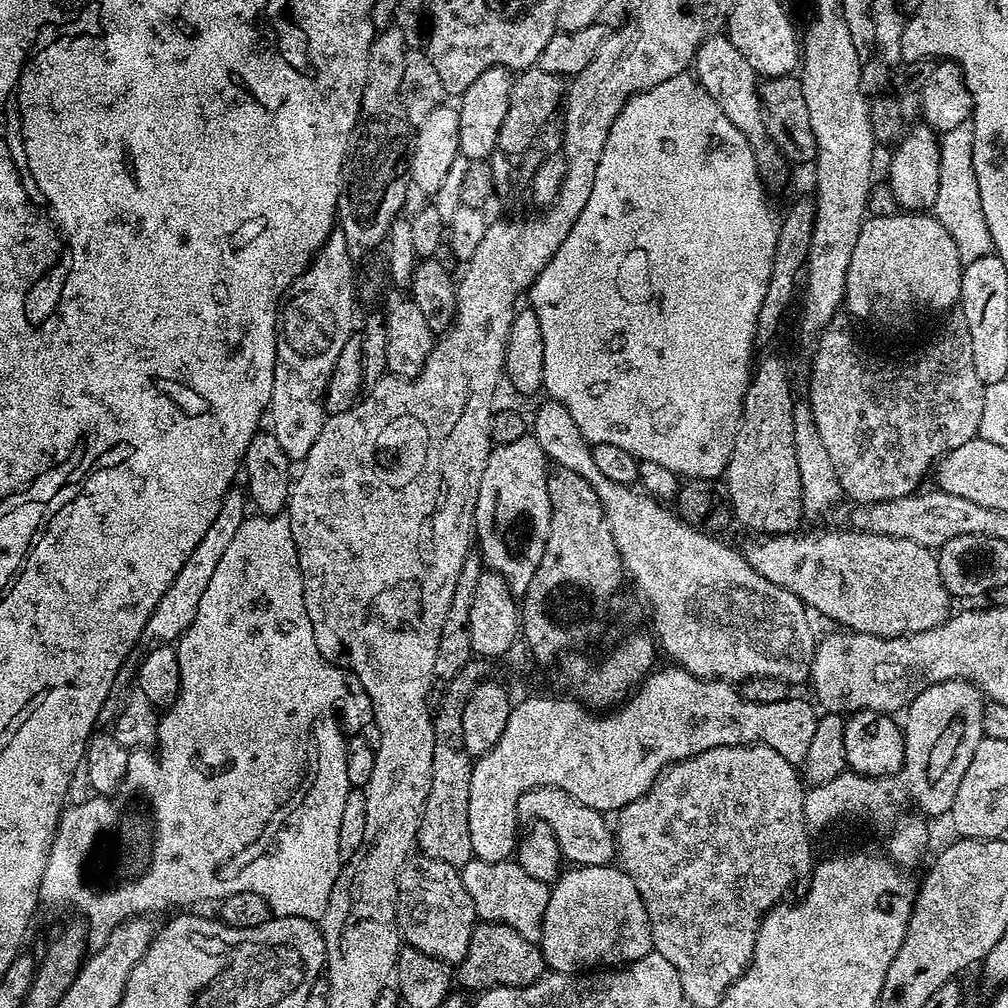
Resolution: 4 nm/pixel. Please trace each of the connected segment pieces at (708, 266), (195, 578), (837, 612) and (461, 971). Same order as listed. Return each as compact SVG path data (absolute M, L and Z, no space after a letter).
M691 75L670 78L624 103L606 138L594 178L594 190L590 190L590 198L582 214L578 214L578 222L574 222L570 234L562 246L558 246L530 289L530 307L538 314L538 322L542 326L543 391L570 410L570 418L578 422L578 430L589 445L622 446L622 450L634 454L637 460L658 462L658 466L666 466L666 470L680 478L719 480L727 473L732 440L740 425L740 412L744 409L744 395L754 364L752 350L756 343L758 312L766 297L771 267L775 262L778 220L772 217L772 208L764 191L766 185L760 178L750 142L746 142L742 130L722 114L718 102L714 102L714 98L710 98L710 94L706 94L704 87Z
M230 490L223 497L222 506L218 510L218 518L210 522L210 530L202 534L202 542L198 542L190 558L182 562L182 570L178 570L178 578L174 578L174 582L168 587L166 594L162 594L158 606L150 614L142 637L145 645L175 645L181 634L194 622L194 614L198 614L198 602L202 602L202 594L206 586L210 586L210 578L214 574L214 569L218 567L218 562L222 562L222 554L226 554L226 546L234 542L234 534L238 534L242 522L246 519L248 504L245 495L241 491L240 493L236 491Z
M855 530L847 531L848 532L820 532L817 536L804 536L805 534L764 536L763 538L753 539L756 541L754 541L748 549L743 549L742 555L755 572L762 574L762 578L774 582L774 586L782 586L786 590L790 590L804 604L805 608L811 610L813 613L821 612L826 619L833 620L833 622L836 623L833 625L850 632L865 632L871 636L907 636L912 632L925 632L931 628L937 628L938 625L944 623L944 621L948 619L950 615L950 609L948 609L950 597L942 580L937 553L933 551L933 549L927 548L926 546L918 546L918 542L910 542L910 538L888 537L882 534Z
M477 923L472 930L466 958L455 969L454 976L472 994L487 992L489 988L525 988L545 975L546 965L539 943L527 940L518 930L505 924Z

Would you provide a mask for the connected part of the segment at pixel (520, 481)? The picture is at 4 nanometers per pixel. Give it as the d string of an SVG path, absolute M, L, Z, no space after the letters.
M527 434L510 443L497 444L488 455L476 503L474 544L483 567L505 580L516 598L530 586L550 534L550 462L535 438Z

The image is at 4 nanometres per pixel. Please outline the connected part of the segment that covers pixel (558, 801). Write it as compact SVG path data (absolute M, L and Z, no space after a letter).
M535 788L522 796L516 804L517 813L524 812L533 821L541 820L554 830L554 838L558 838L560 855L565 861L571 862L576 866L602 866L611 865L617 859L618 849L616 846L616 837L613 829L608 828L605 817L590 806L570 798L557 788Z

